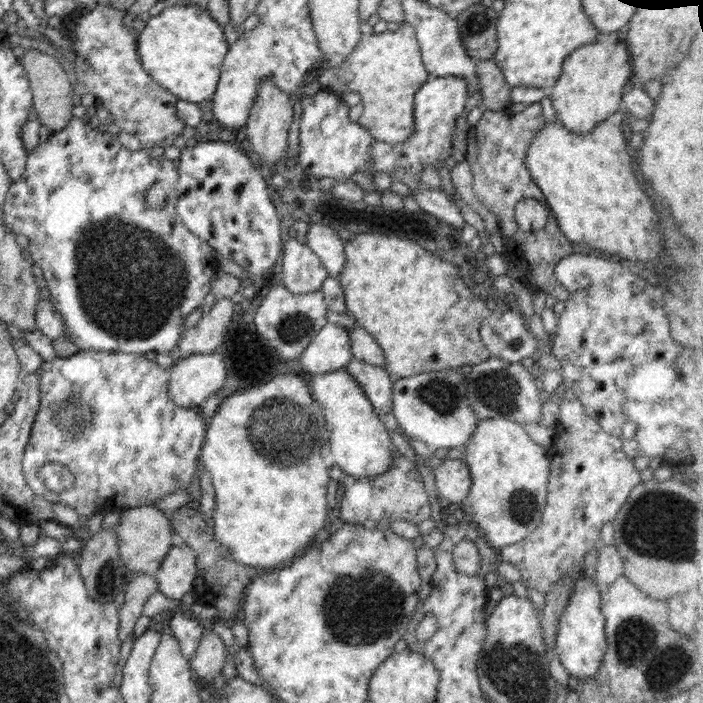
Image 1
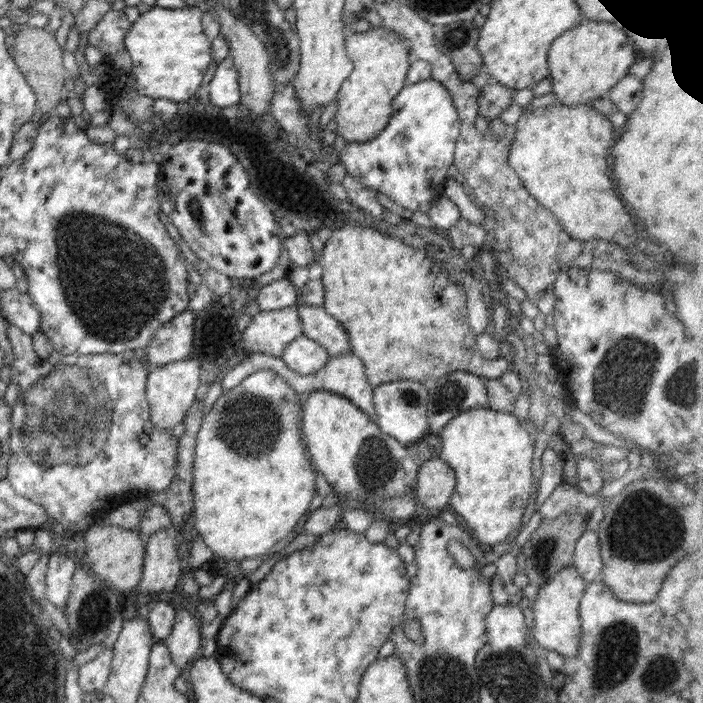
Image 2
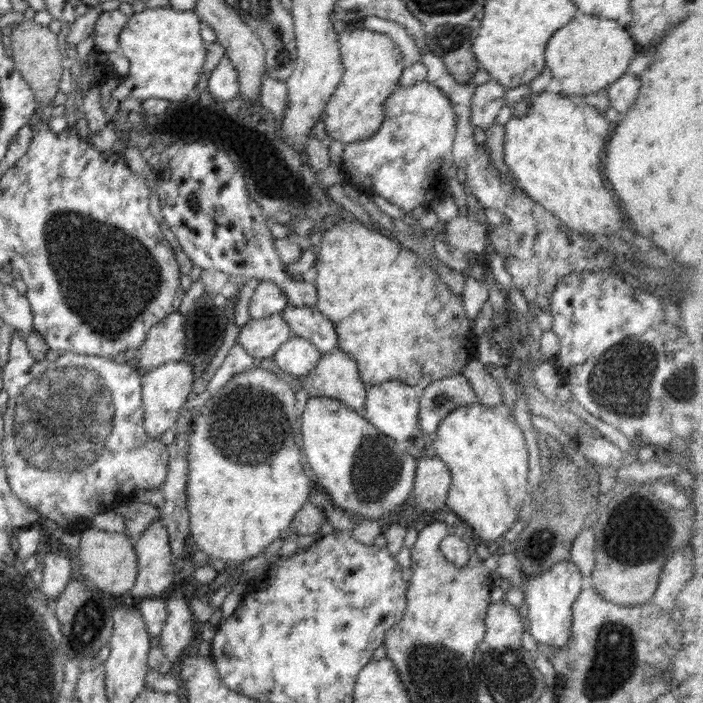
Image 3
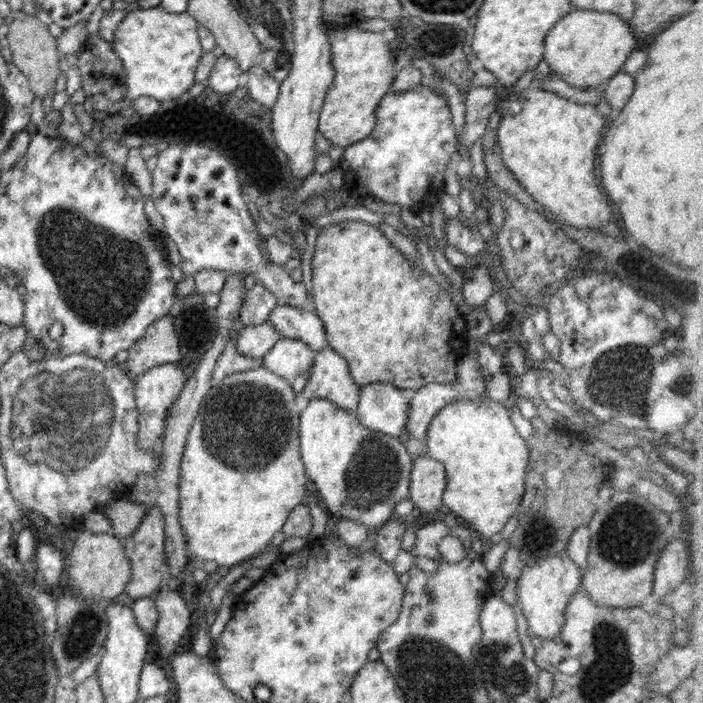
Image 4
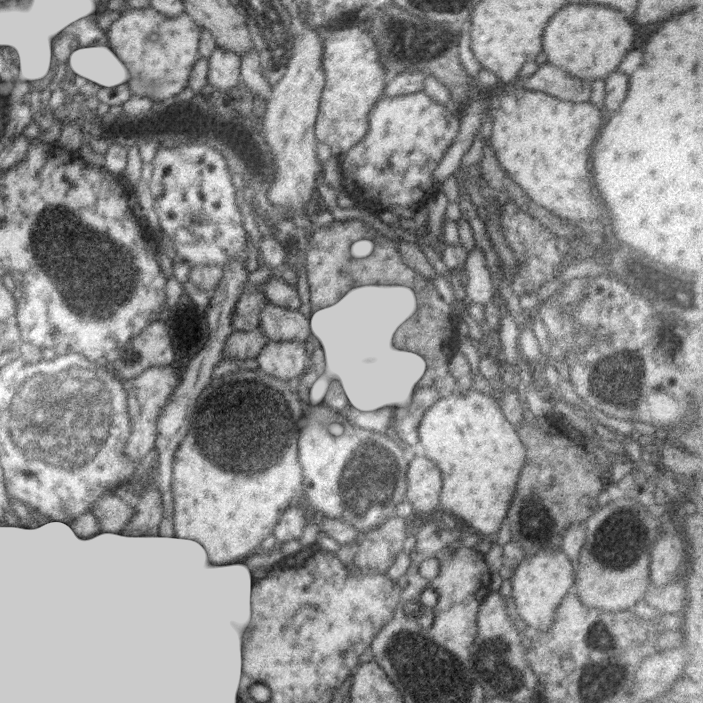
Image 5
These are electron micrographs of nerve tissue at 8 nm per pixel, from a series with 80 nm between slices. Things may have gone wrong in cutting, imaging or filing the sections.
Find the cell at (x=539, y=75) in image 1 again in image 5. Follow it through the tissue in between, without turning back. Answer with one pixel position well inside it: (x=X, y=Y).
(x=507, y=27)

